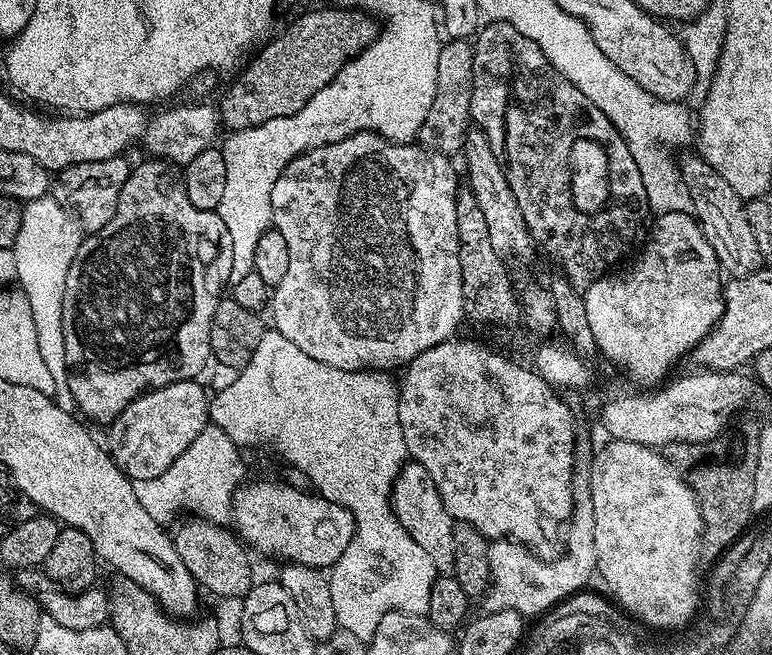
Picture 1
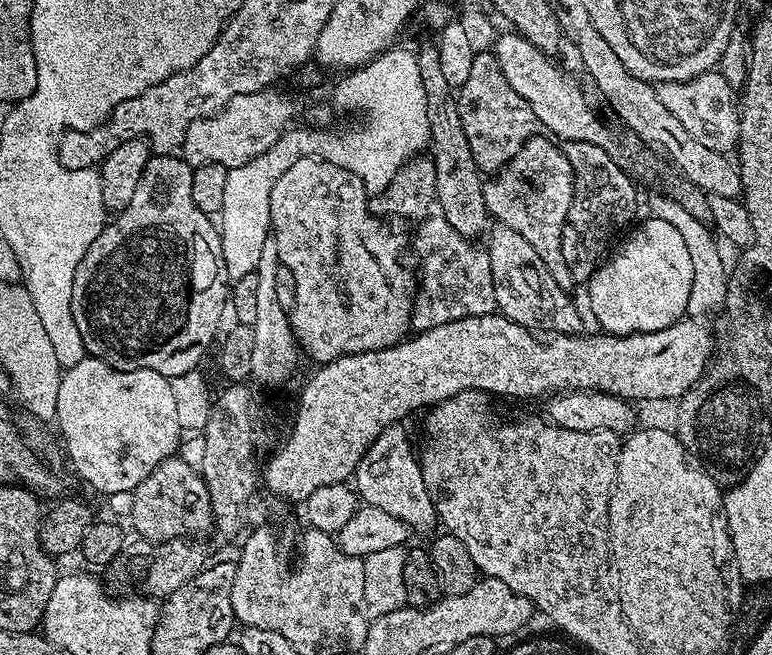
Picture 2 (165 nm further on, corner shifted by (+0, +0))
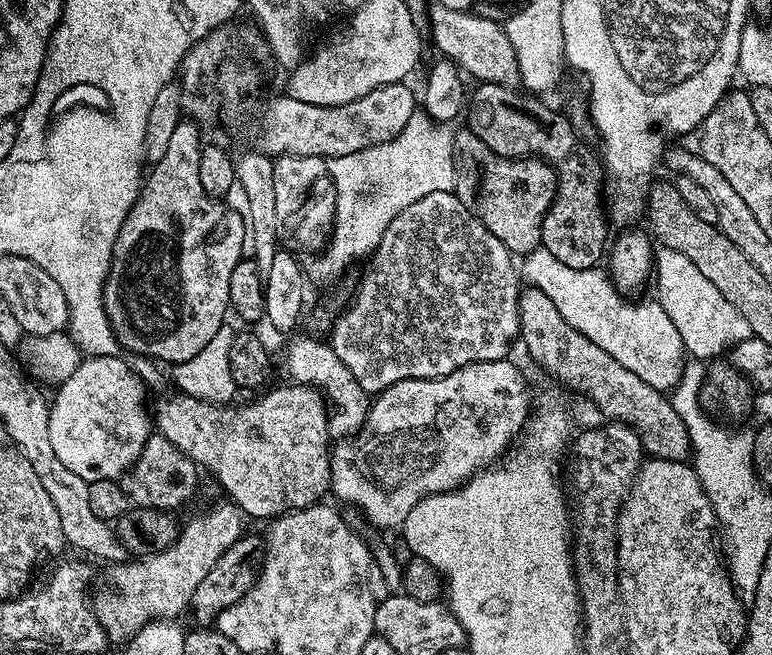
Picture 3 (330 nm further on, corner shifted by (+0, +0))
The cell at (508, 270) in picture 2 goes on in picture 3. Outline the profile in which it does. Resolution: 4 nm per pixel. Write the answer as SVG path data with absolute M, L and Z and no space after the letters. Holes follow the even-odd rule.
M525 287L520 293L519 339L522 344L524 340L524 348L532 355L533 362L545 368L554 379L589 396L604 418L633 428L649 457L657 460L689 459L692 450L690 434L686 422L678 418L678 410L674 410L671 399L654 390L649 383L642 382L638 374L630 374L622 362L614 362L614 358L610 358L602 346L594 346L586 334L574 330L542 290Z

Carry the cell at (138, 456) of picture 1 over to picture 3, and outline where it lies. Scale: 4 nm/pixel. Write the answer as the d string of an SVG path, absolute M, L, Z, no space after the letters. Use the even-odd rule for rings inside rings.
M90 356L81 359L78 370L63 380L55 392L48 409L50 443L62 466L89 482L119 481L154 432L149 405L144 405L146 385L139 374L120 356Z

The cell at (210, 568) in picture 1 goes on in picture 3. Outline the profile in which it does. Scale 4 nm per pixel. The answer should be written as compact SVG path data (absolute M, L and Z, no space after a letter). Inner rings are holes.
M153 434L148 437L142 454L122 477L124 493L138 508L177 510L176 508L182 507L195 494L196 472L198 473L198 465L186 454L182 454L182 450L174 446L174 442Z

